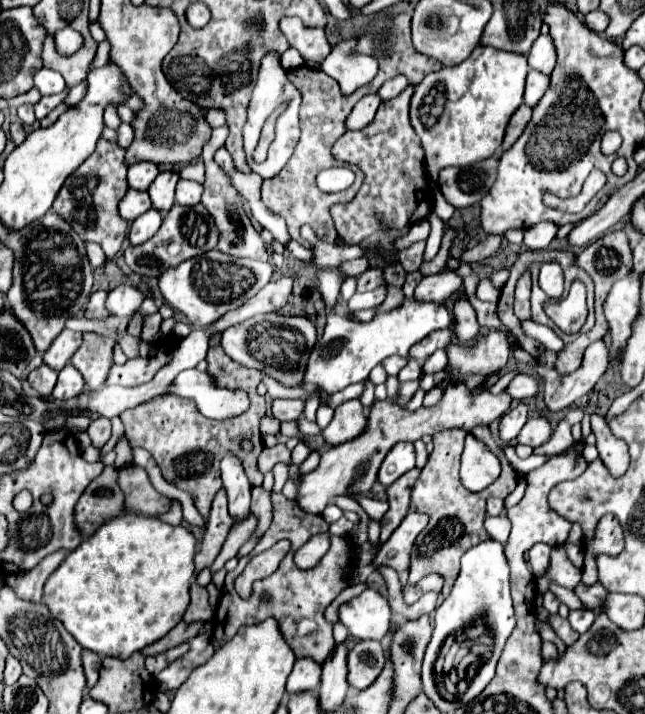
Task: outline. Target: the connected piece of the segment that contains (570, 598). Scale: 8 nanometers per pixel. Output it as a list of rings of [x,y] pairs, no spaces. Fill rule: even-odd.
[[[550,582],[550,588],[548,588],[560,602],[564,602],[570,610],[576,610],[576,608],[584,608],[584,604],[578,600],[578,596],[572,592],[572,590],[566,590],[562,586],[558,586],[556,582]]]

